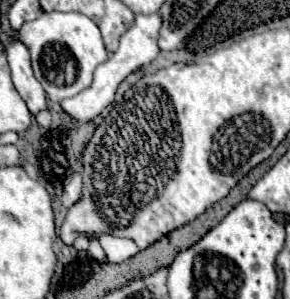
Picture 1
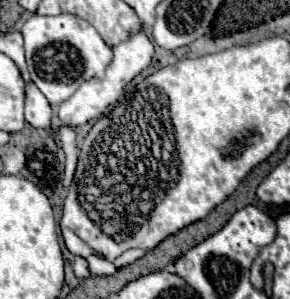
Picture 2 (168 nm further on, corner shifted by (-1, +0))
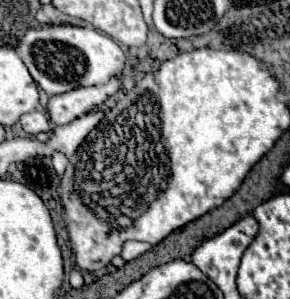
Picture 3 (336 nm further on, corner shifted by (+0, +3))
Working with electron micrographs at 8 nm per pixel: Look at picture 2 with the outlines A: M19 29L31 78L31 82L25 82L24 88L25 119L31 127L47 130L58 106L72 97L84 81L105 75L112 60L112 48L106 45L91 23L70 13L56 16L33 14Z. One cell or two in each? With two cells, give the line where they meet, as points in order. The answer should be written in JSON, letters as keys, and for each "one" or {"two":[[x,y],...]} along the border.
{"A":{"two":[[31,82],[43,96],[54,110]]}}

